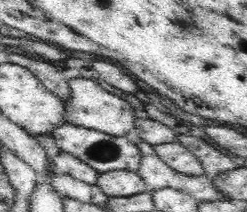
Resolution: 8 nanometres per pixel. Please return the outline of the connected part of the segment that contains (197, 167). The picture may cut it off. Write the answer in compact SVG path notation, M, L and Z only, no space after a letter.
M179 141L162 143L152 148L155 150L155 154L177 173L197 177L204 175L201 162Z

